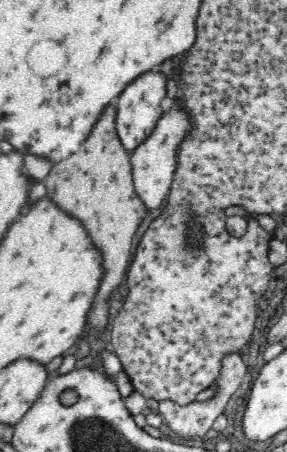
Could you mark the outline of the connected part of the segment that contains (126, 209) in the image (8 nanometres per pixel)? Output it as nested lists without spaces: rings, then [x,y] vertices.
[[[111,104],[101,113],[99,120],[81,148],[52,166],[49,176],[43,182],[46,186],[46,198],[49,196],[60,210],[79,219],[87,237],[99,249],[103,256],[103,280],[97,290],[93,306],[85,316],[86,331],[100,337],[108,324],[111,294],[117,292],[121,280],[125,278],[131,262],[131,242],[133,234],[145,218],[146,209],[135,193],[133,186],[129,152],[123,149],[116,134],[115,104]]]

